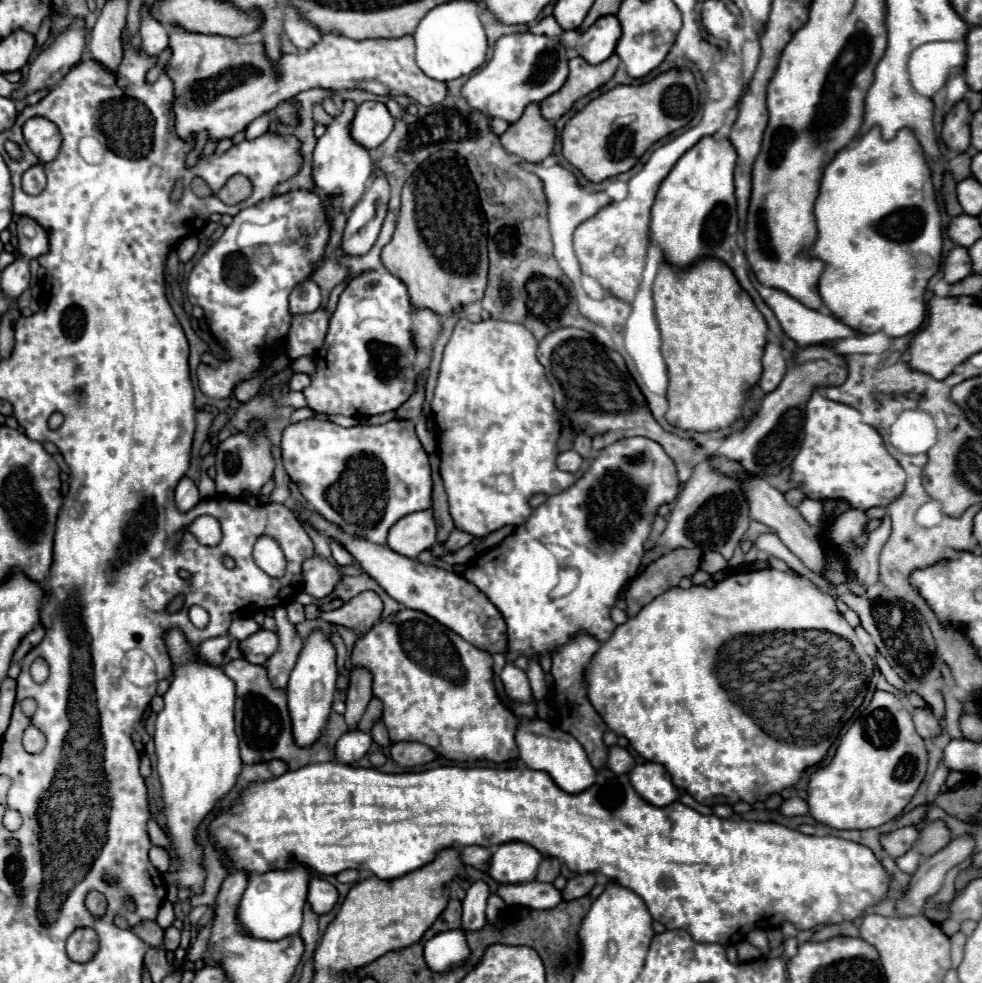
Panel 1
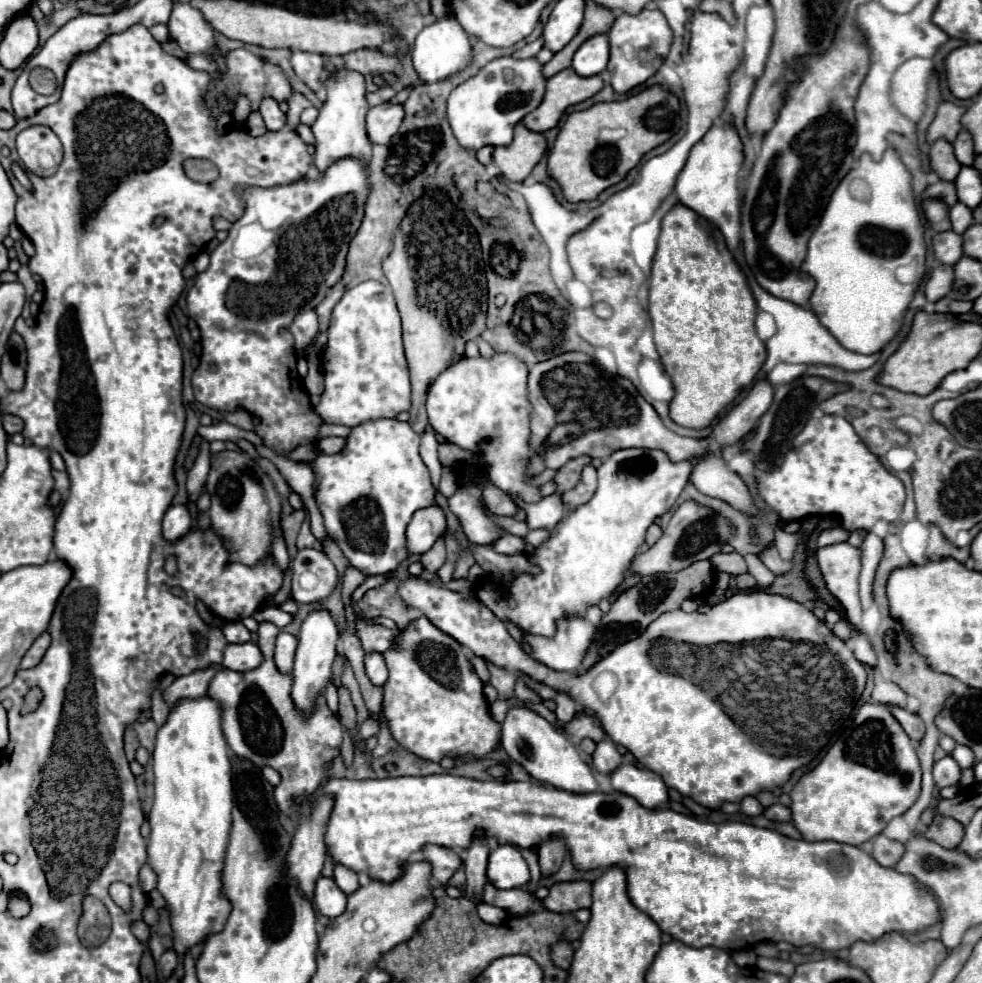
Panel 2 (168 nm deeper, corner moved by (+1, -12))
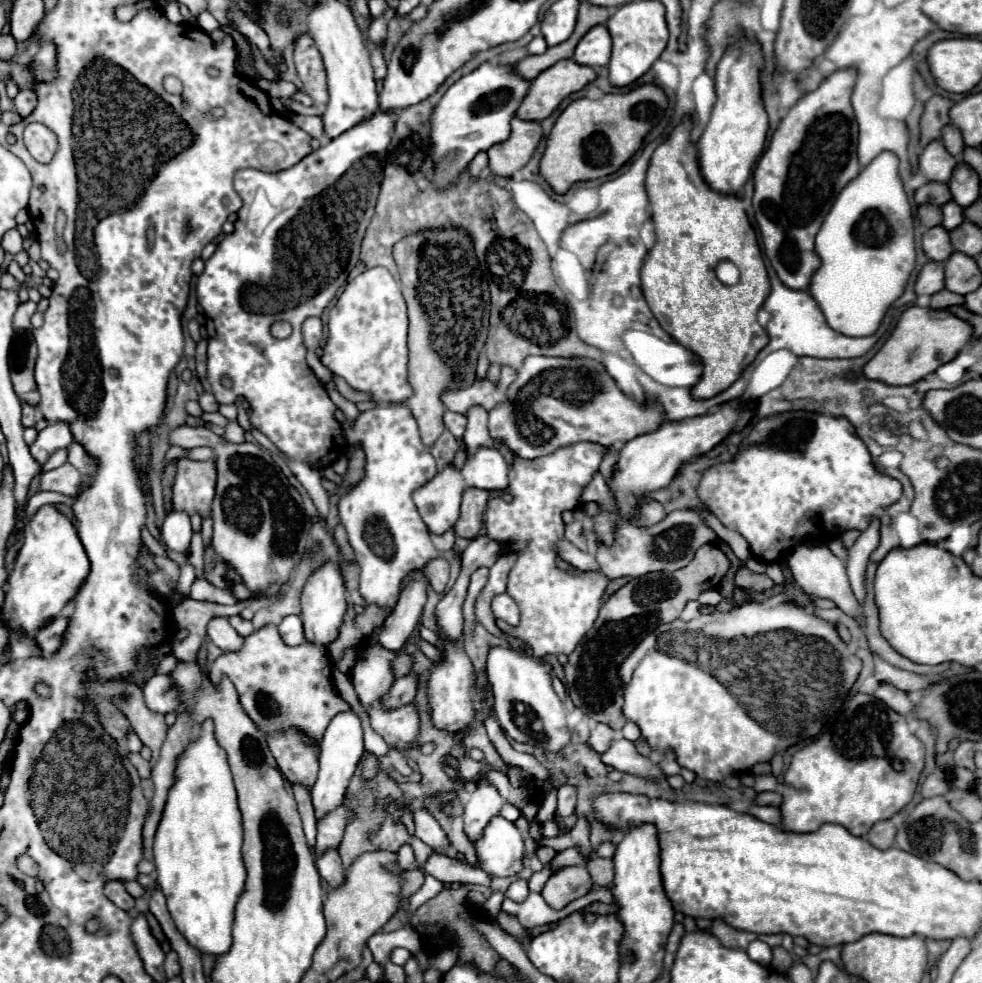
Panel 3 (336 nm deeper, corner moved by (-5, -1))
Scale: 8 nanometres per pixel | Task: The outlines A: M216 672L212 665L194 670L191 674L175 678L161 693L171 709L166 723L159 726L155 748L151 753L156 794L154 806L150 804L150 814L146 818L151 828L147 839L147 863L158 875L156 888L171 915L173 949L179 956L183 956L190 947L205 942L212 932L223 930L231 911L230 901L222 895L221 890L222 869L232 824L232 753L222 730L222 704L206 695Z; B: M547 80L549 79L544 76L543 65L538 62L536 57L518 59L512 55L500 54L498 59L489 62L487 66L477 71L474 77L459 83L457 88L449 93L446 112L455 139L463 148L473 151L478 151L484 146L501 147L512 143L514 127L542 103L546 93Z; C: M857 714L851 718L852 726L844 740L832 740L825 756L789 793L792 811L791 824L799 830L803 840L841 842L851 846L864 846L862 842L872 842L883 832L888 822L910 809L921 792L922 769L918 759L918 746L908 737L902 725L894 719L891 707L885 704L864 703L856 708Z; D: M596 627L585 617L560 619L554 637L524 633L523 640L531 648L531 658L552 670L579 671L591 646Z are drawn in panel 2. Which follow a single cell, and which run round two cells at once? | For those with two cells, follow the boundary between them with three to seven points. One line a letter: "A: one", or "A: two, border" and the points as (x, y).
A: two, border (205, 695), (182, 697), (171, 707)
B: one
C: one
D: one

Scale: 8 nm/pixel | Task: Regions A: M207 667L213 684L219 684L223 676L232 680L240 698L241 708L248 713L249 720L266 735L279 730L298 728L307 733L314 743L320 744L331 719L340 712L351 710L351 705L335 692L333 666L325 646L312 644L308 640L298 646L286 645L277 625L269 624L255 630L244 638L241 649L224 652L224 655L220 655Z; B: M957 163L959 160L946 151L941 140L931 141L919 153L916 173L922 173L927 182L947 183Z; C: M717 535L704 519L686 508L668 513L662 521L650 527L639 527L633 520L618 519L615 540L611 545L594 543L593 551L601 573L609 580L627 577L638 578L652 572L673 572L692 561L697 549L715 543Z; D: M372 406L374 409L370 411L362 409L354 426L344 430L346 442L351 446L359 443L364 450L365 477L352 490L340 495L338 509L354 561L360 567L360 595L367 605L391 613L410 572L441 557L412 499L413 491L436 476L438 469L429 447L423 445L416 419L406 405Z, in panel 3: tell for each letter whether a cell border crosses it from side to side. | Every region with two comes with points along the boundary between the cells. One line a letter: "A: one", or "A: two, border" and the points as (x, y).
A: one
B: one
C: one
D: one

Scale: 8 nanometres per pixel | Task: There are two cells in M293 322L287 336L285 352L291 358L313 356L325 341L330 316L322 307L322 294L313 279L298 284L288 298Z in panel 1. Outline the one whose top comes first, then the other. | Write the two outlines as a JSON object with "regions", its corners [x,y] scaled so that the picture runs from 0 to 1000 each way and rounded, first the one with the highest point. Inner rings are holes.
{"regions":[[[[319,284],[303,289],[293,303],[295,319],[316,319],[328,313],[328,299]]],[[[332,313],[297,321],[290,358],[294,358],[296,364],[319,362],[329,352],[333,341],[336,321]]]]}

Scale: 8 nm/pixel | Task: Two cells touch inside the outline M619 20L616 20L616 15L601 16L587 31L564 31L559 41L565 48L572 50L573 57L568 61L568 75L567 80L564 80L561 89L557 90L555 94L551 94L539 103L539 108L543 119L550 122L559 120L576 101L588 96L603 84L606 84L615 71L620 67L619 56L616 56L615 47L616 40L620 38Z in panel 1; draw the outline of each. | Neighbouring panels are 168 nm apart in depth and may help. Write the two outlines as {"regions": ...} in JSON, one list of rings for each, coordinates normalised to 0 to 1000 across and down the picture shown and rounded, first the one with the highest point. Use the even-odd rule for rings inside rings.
{"regions":[[[[627,15],[612,16],[598,32],[574,32],[569,42],[584,55],[592,57],[602,66],[612,65],[626,53],[631,39],[630,20]]],[[[625,54],[612,65],[602,66],[592,57],[584,55],[578,62],[577,81],[571,91],[549,105],[553,121],[560,124],[569,122],[587,103],[599,98],[617,85],[631,68],[630,57]]]]}

